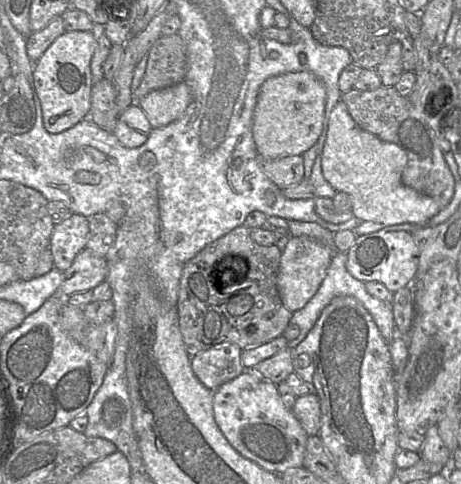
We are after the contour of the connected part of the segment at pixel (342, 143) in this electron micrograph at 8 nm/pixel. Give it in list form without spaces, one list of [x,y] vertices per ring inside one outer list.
[[[342,99],[335,105],[330,115],[321,163],[326,181],[337,192],[345,192],[350,196],[351,212],[361,221],[387,225],[426,223],[441,210],[433,198],[403,184],[401,174],[407,163],[405,151],[395,143],[382,141],[375,135],[360,129]]]

